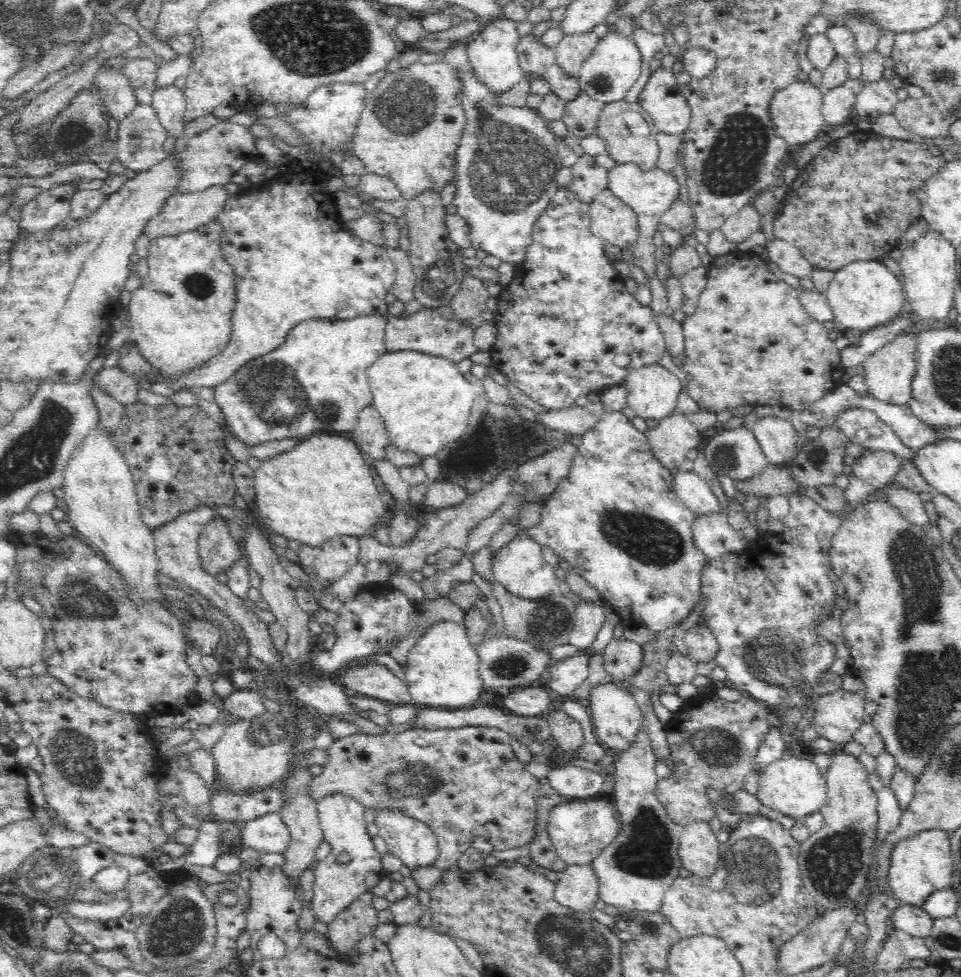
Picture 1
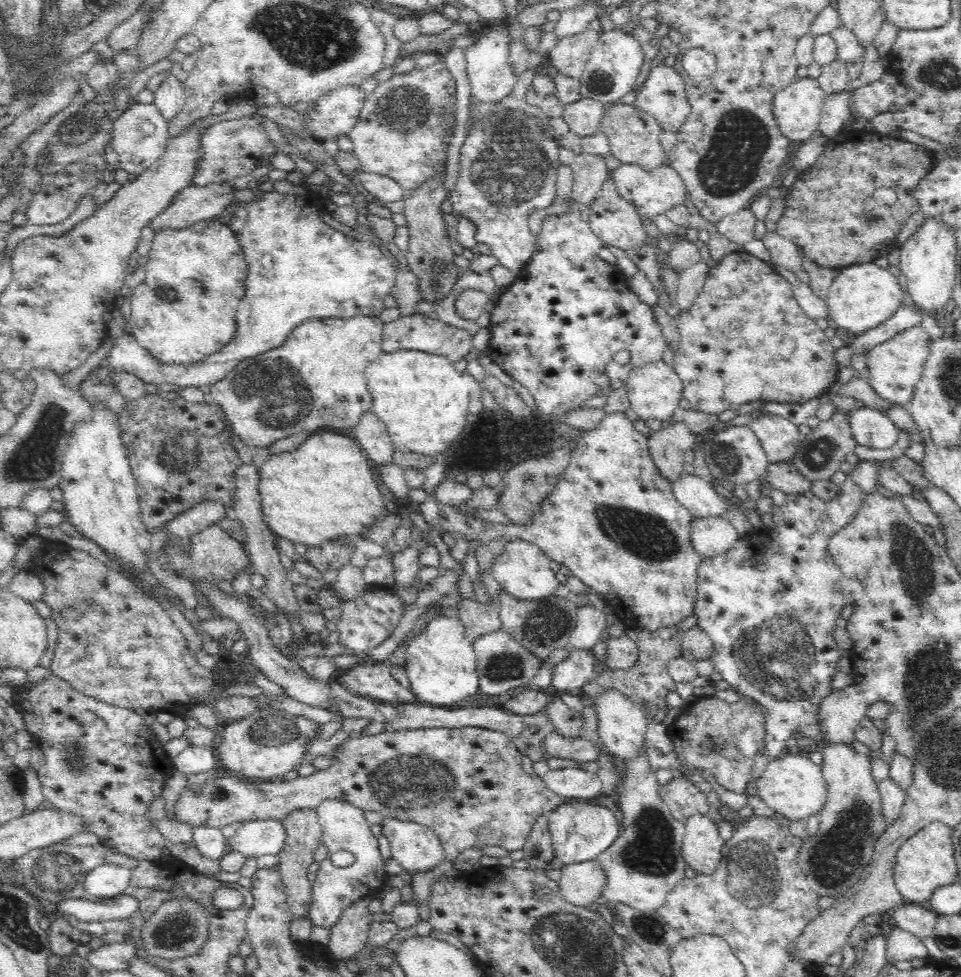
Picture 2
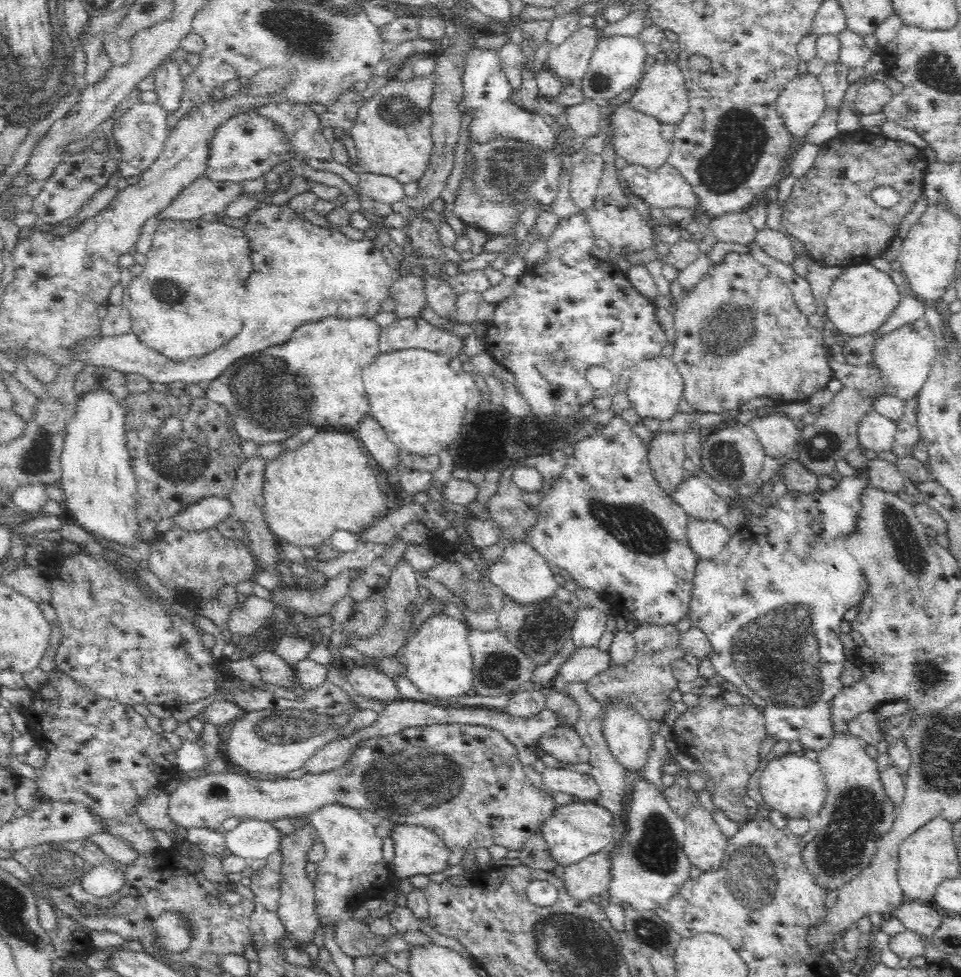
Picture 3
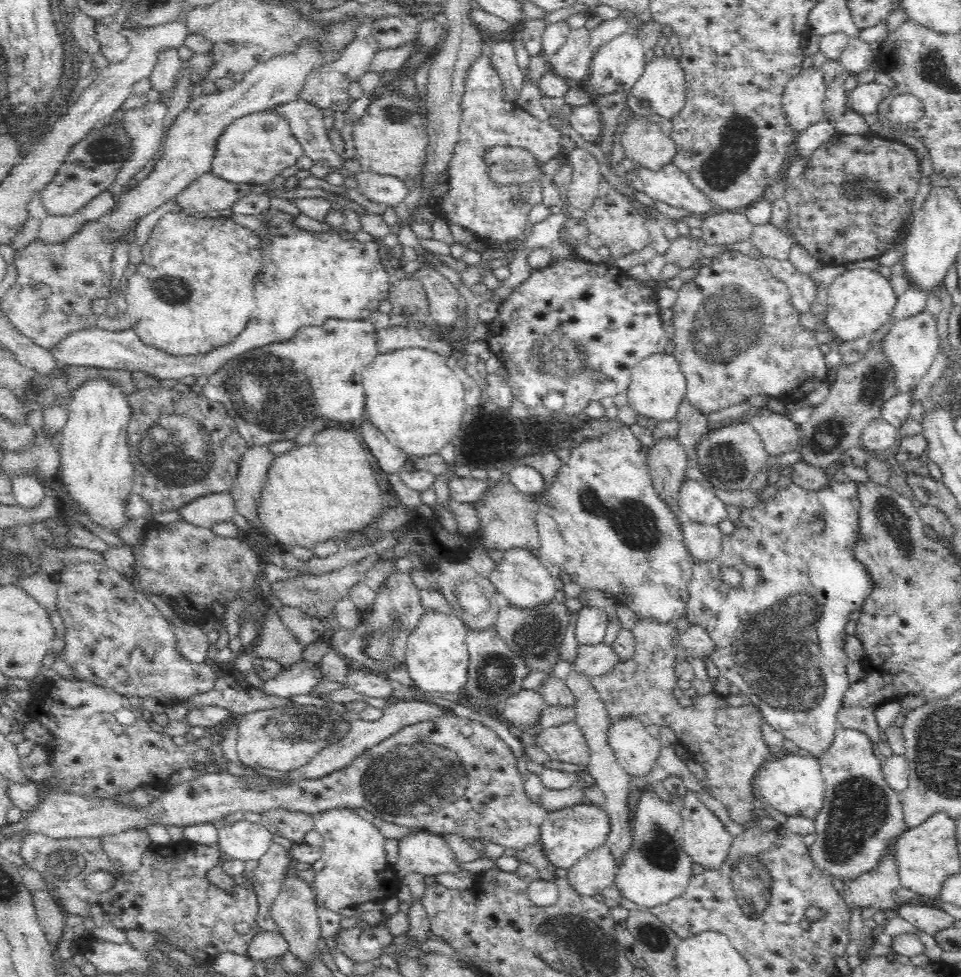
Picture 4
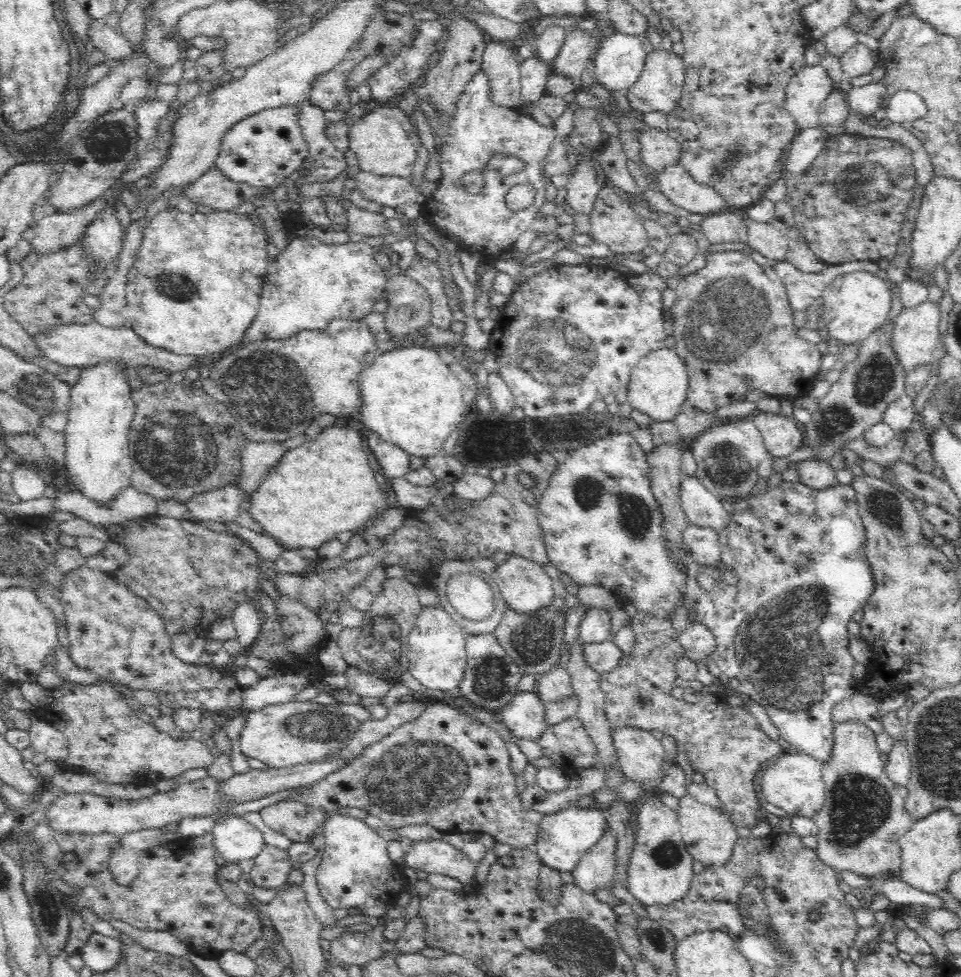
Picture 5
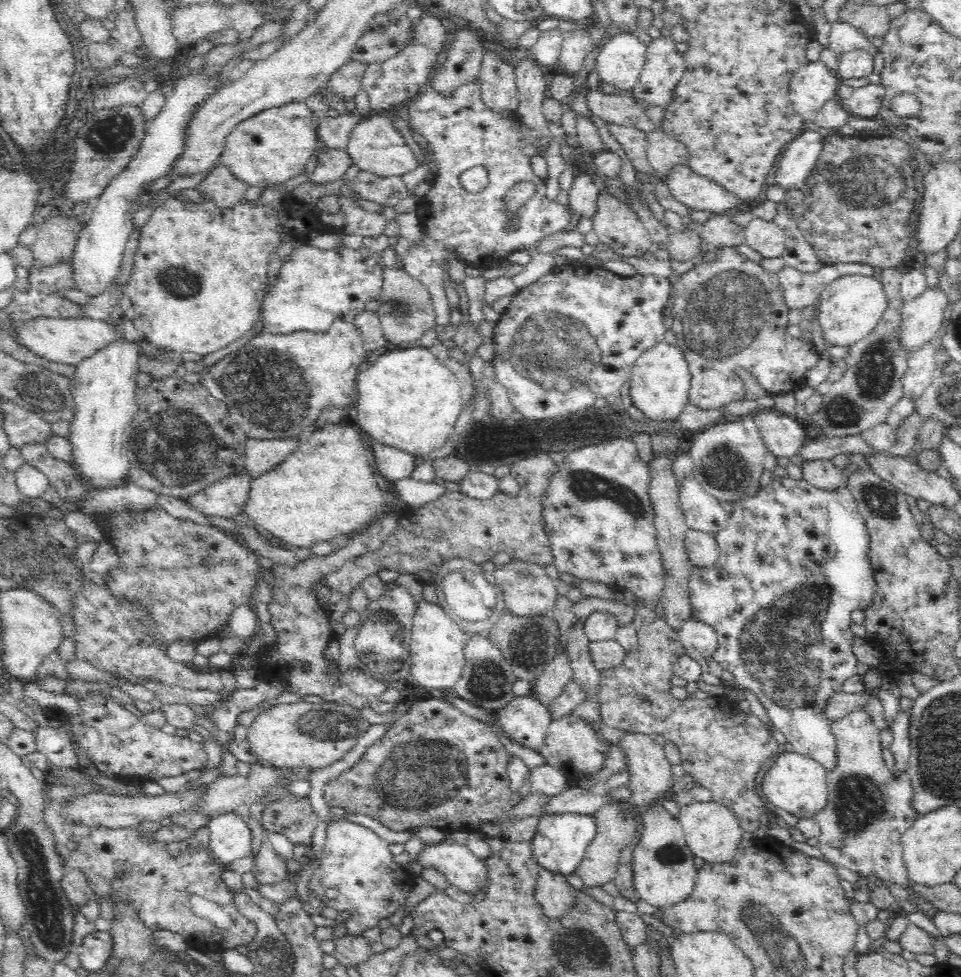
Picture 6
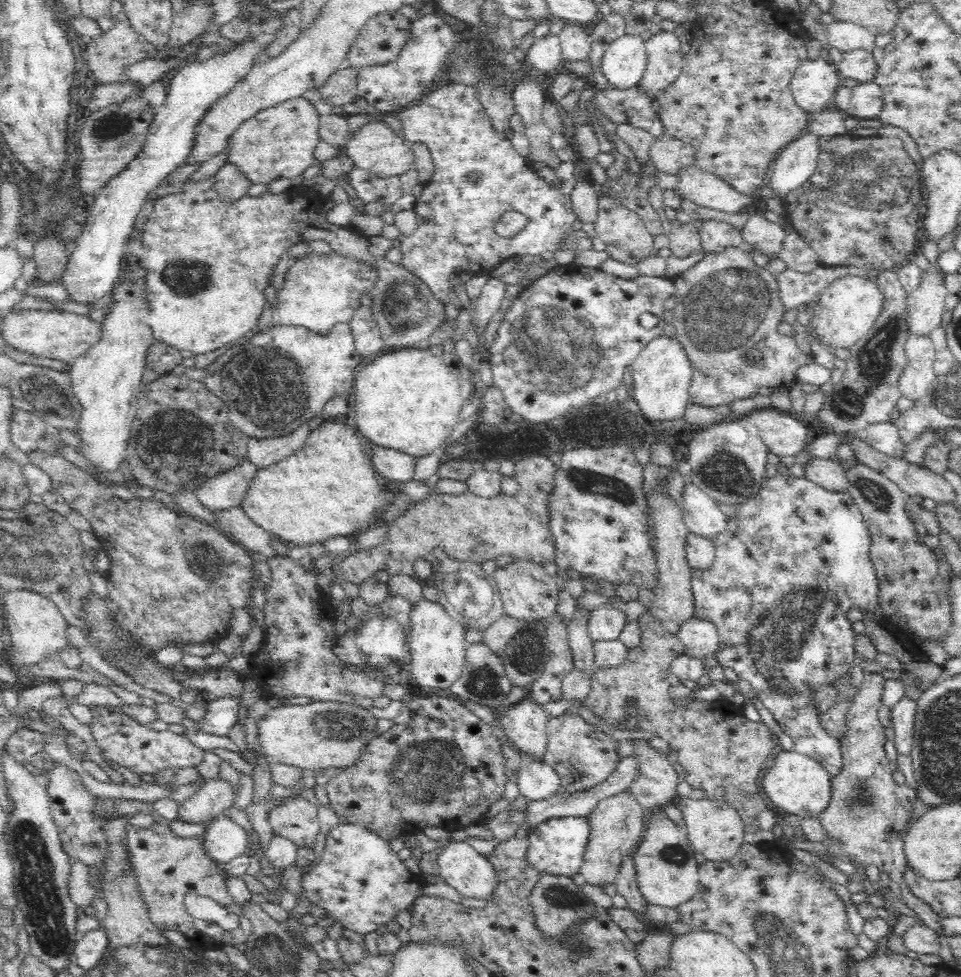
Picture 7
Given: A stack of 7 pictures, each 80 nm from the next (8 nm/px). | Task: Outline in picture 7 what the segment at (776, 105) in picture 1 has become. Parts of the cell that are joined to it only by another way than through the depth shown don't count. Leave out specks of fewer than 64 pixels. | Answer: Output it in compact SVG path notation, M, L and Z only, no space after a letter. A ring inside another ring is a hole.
M817 57L802 62L795 70L789 87L798 105L813 115L832 104L841 83L837 65Z

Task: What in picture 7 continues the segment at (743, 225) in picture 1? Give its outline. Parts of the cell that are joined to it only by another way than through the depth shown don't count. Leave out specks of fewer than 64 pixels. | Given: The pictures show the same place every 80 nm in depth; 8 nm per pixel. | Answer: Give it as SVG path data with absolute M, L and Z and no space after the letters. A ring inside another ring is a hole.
M710 219L699 228L701 234L701 251L705 254L720 254L728 247L743 247L745 242L741 231L730 223Z

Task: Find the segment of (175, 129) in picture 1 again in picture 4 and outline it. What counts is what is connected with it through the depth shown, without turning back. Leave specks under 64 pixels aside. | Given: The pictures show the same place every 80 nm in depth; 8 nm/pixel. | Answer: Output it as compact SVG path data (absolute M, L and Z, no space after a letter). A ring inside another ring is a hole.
M176 47L160 49L157 52L156 64L149 78L151 88L170 96L176 84L176 76L182 62Z

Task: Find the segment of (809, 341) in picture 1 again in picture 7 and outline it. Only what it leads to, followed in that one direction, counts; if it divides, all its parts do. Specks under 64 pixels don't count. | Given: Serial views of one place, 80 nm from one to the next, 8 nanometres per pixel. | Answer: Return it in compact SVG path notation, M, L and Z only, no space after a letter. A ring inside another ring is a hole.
M733 246L726 248L726 250L720 254L705 254L704 258L700 262L697 262L692 268L679 274L672 281L676 287L673 297L675 300L675 307L673 308L675 319L672 324L676 328L676 338L683 345L688 359L692 364L693 378L689 391L690 403L718 406L722 404L730 404L735 400L740 401L741 399L748 399L750 397L754 398L758 388L761 387L774 389L783 386L788 388L790 384L797 379L797 369L800 368L800 366L804 366L804 364L810 364L813 362L810 354L805 354L804 351L799 349L794 336L778 334L778 324L783 321L786 308L781 301L776 274L772 274L768 270L758 266L758 264L754 262L754 258L750 256L748 250L744 247Z

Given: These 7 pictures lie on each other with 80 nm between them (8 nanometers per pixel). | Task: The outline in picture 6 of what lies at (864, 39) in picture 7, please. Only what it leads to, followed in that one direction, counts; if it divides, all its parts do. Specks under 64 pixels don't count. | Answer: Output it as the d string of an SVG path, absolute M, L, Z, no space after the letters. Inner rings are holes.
M838 21L831 25L828 49L837 54L847 53L854 49L862 49L876 56L878 49L872 45L870 37L848 22Z

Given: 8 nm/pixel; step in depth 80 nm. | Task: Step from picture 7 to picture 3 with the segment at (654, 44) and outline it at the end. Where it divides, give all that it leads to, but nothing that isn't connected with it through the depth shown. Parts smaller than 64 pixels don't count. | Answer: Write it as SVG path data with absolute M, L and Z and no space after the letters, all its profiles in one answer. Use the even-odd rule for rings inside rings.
M656 61L652 66L646 68L643 73L644 78L629 98L628 105L638 112L655 117L661 124L678 125L682 120L682 116L689 109L689 94L686 88L686 79L677 61Z

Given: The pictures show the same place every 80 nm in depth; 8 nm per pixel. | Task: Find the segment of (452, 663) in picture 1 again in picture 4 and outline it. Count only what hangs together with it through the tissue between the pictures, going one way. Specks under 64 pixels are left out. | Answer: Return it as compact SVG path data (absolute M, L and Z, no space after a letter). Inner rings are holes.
M426 610L410 633L405 646L405 661L414 685L424 692L463 693L469 665L464 623L454 614Z

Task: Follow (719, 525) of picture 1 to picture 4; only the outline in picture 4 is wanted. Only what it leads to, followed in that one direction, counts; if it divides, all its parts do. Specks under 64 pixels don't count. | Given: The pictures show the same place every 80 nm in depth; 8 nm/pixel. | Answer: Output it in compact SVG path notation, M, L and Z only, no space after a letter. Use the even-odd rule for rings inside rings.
M685 521L680 527L683 545L694 561L709 562L718 558L724 536L718 525Z

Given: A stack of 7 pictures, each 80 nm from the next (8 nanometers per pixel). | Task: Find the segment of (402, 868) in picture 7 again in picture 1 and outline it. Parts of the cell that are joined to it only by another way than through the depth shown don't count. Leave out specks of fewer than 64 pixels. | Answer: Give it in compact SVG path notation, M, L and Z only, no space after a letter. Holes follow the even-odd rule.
M336 794L318 802L317 813L324 841L330 844L332 850L330 856L320 862L316 861L313 866L315 880L310 907L316 916L316 922L329 925L361 894L371 892L380 880L387 877L387 874L383 871L382 856L377 852L372 836L368 834L364 806L352 798ZM343 853L350 857L348 864L337 862L337 857Z

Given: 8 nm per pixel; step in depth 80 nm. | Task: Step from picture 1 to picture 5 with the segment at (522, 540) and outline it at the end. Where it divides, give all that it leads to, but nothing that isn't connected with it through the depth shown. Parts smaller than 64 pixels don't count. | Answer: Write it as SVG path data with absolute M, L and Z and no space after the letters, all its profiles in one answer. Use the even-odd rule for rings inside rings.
M515 554L508 555L507 559L501 565L497 565L490 575L498 585L499 594L505 599L508 608L518 614L532 614L538 610L549 609L554 597L557 596L554 591L554 580L546 574L544 566Z

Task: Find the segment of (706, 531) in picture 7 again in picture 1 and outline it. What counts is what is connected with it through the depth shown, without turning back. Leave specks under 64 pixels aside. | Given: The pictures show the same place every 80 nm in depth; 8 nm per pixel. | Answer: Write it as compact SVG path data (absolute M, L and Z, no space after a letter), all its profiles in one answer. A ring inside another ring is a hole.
M679 470L674 477L674 490L677 497L696 516L714 512L722 513L722 505L708 483L696 472Z

